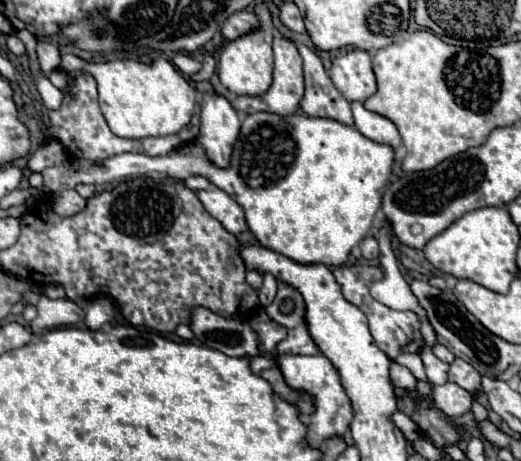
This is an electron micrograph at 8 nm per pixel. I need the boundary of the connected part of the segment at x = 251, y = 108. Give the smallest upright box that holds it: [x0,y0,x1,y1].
[233,38,303,114]

